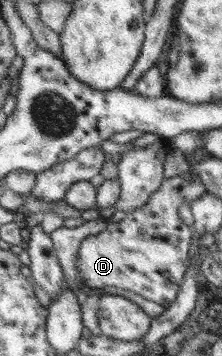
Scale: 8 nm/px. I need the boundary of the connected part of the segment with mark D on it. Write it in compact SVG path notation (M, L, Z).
M192 171L178 175L174 178L164 178L161 186L150 195L148 203L140 209L126 212L126 217L119 222L107 222L107 229L102 233L89 235L82 240L77 253L76 265L82 281L87 287L103 289L105 287L118 287L132 291L144 299L159 303L165 308L170 305L180 291L187 264L189 261L189 247L191 246L192 228L180 219L178 209L182 204L190 205L196 197L206 192L199 175Z

